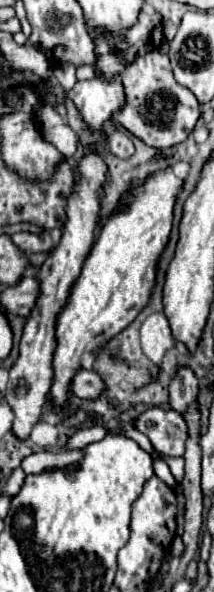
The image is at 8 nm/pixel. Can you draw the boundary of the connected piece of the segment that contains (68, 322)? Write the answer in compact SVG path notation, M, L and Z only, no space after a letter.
M170 167L154 173L142 187L126 195L124 203L128 209L116 211L100 229L100 237L72 287L68 305L56 321L58 345L54 353L54 385L50 389L56 409L72 395L70 379L76 369L80 369L80 355L100 349L108 339L126 329L148 303L156 281L158 259L172 229L172 209L180 189L182 179L178 179Z

